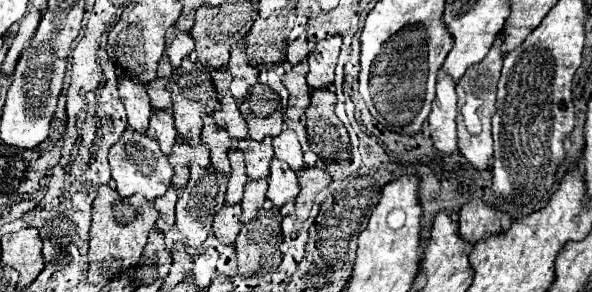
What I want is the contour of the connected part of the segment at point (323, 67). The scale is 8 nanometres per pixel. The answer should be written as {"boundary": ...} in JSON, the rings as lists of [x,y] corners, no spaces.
{"boundary":[[[333,36],[329,40],[319,42],[311,54],[307,56],[309,72],[307,72],[307,86],[313,90],[327,88],[335,76],[335,64],[341,48],[341,36]]]}

